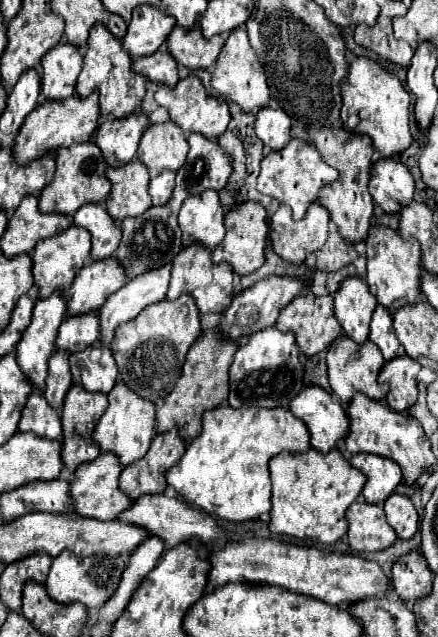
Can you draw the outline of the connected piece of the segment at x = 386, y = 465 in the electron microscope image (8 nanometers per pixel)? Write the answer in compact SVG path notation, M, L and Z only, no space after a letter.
M357 453L351 457L351 465L367 477L363 489L367 503L383 503L403 481L401 467L395 461L381 455Z

